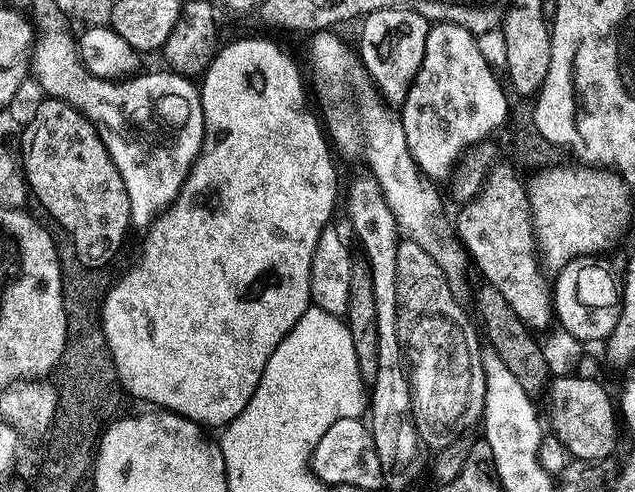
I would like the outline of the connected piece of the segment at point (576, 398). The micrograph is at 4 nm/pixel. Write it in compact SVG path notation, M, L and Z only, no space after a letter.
M569 374L550 380L551 403L554 406L551 433L563 443L574 460L599 463L612 453L617 441L619 425L615 403L599 382L581 376Z

